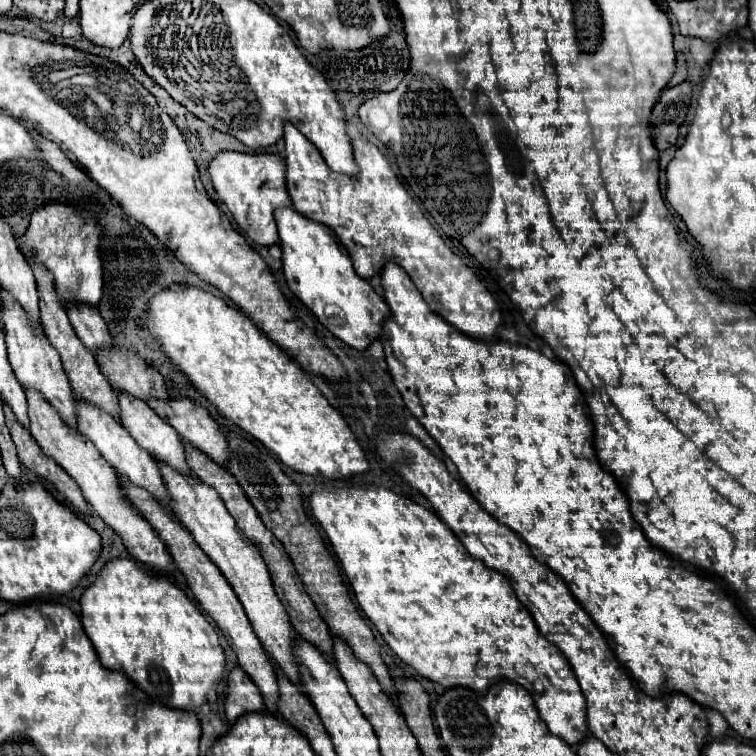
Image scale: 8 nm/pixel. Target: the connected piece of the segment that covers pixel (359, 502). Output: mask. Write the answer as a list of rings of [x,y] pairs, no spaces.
[[[375,484],[351,486],[351,490],[311,492],[309,506],[313,518],[327,534],[359,608],[389,648],[419,676],[439,682],[443,688],[467,686],[479,694],[501,678],[513,680],[531,692],[541,720],[555,736],[571,746],[587,736],[585,696],[565,656],[539,634],[529,610],[517,600],[509,580],[487,568],[481,560],[471,558],[435,512]]]

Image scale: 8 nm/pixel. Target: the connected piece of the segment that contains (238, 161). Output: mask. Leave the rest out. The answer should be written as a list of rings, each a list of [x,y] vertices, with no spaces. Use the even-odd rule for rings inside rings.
[[[219,152],[209,160],[209,174],[217,196],[225,202],[239,228],[257,244],[271,246],[279,242],[273,212],[279,206],[289,206],[285,188],[285,160],[277,154],[243,154]]]

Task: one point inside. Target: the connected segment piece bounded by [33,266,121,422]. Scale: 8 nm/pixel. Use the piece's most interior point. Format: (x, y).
(80, 365)

